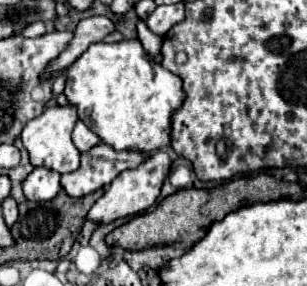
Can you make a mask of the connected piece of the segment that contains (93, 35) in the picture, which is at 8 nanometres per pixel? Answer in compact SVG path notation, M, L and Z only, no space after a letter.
M93 16L93 18L81 20L75 28L75 38L71 40L69 48L47 68L47 76L53 70L61 70L61 68L71 66L91 44L101 42L107 34L111 34L115 30L117 28L115 28L113 20L109 20L107 16Z

